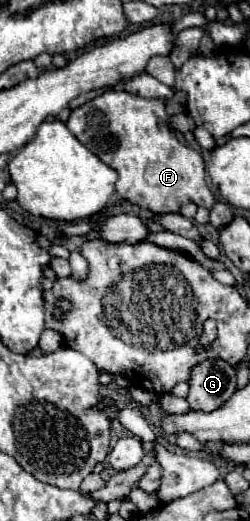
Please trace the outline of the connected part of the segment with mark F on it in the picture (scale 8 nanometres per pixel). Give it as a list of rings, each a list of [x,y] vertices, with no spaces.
[[[112,89],[72,109],[66,125],[84,147],[118,173],[116,193],[128,203],[140,209],[150,209],[152,213],[180,209],[186,201],[208,209],[216,203],[206,185],[206,171],[200,153],[178,141],[174,131],[168,127],[168,113],[162,99],[144,99]]]

